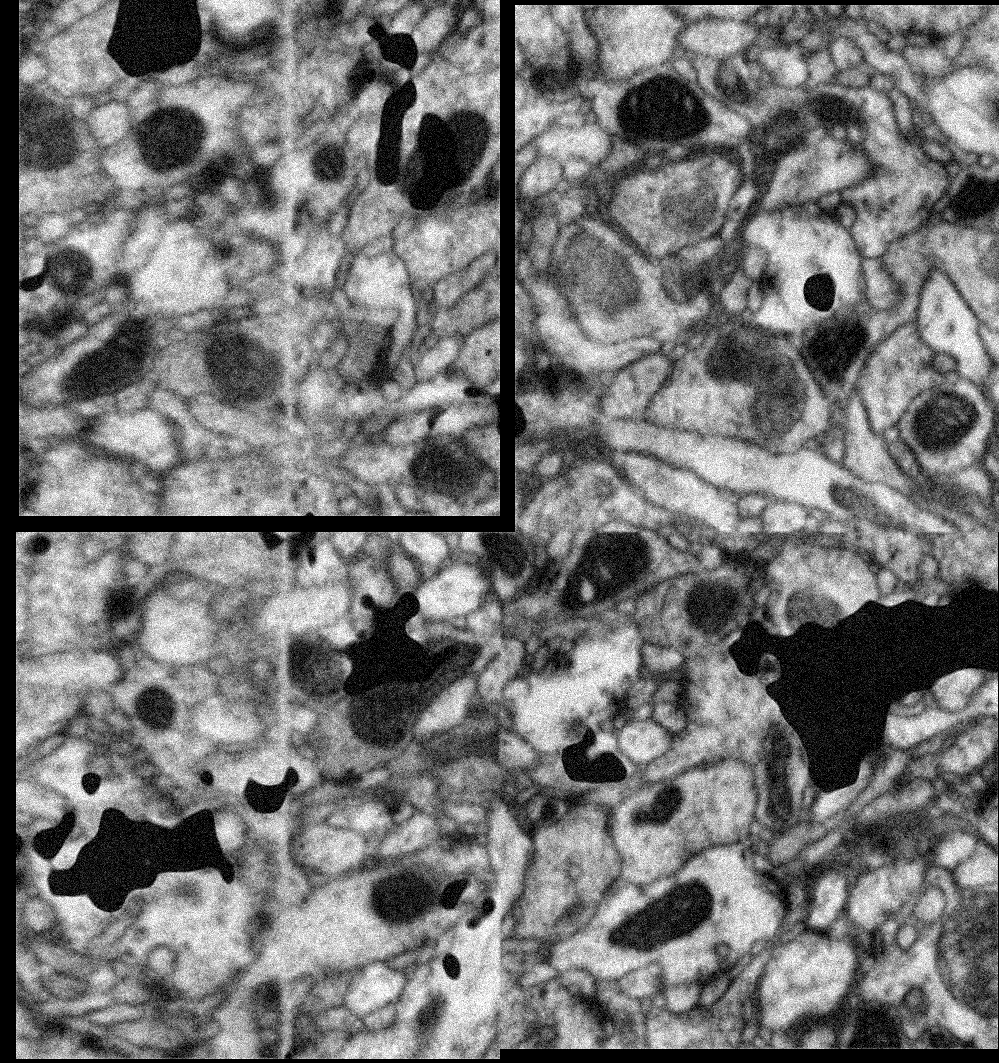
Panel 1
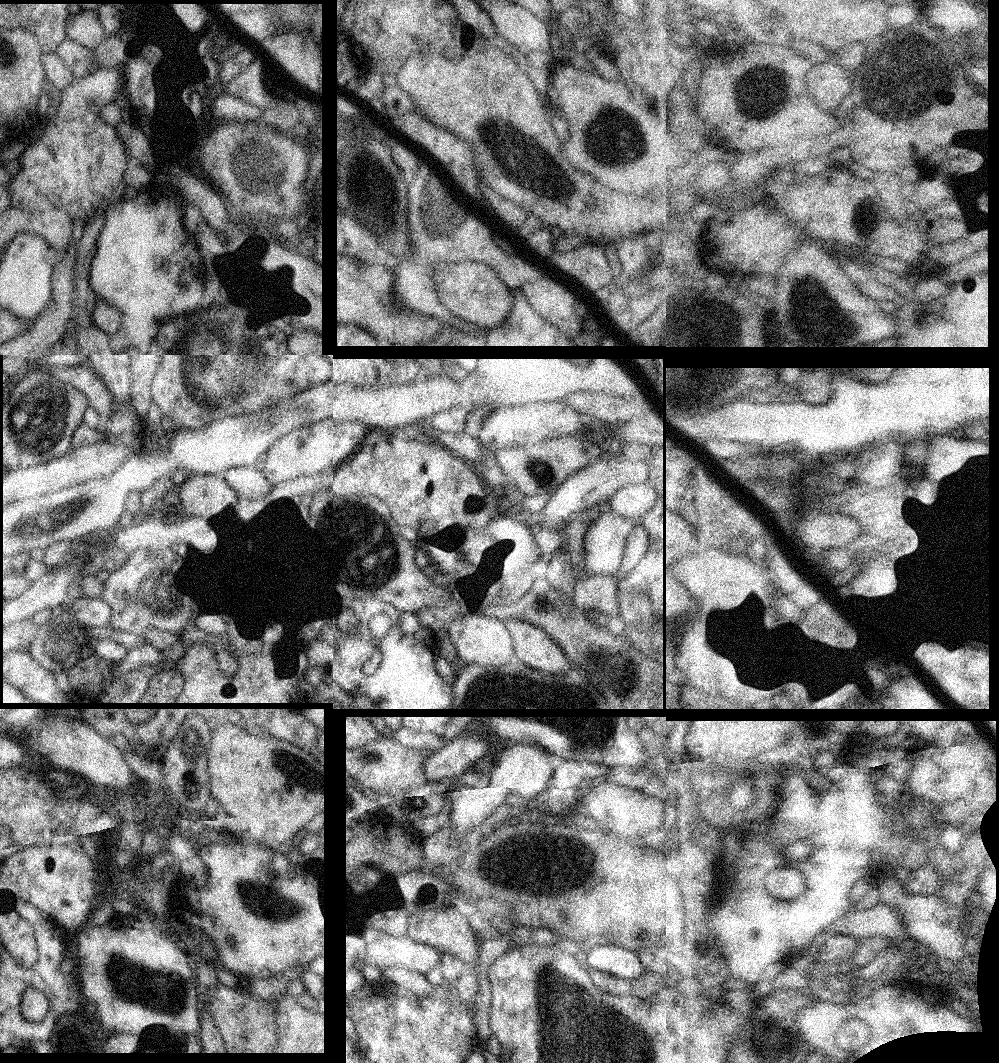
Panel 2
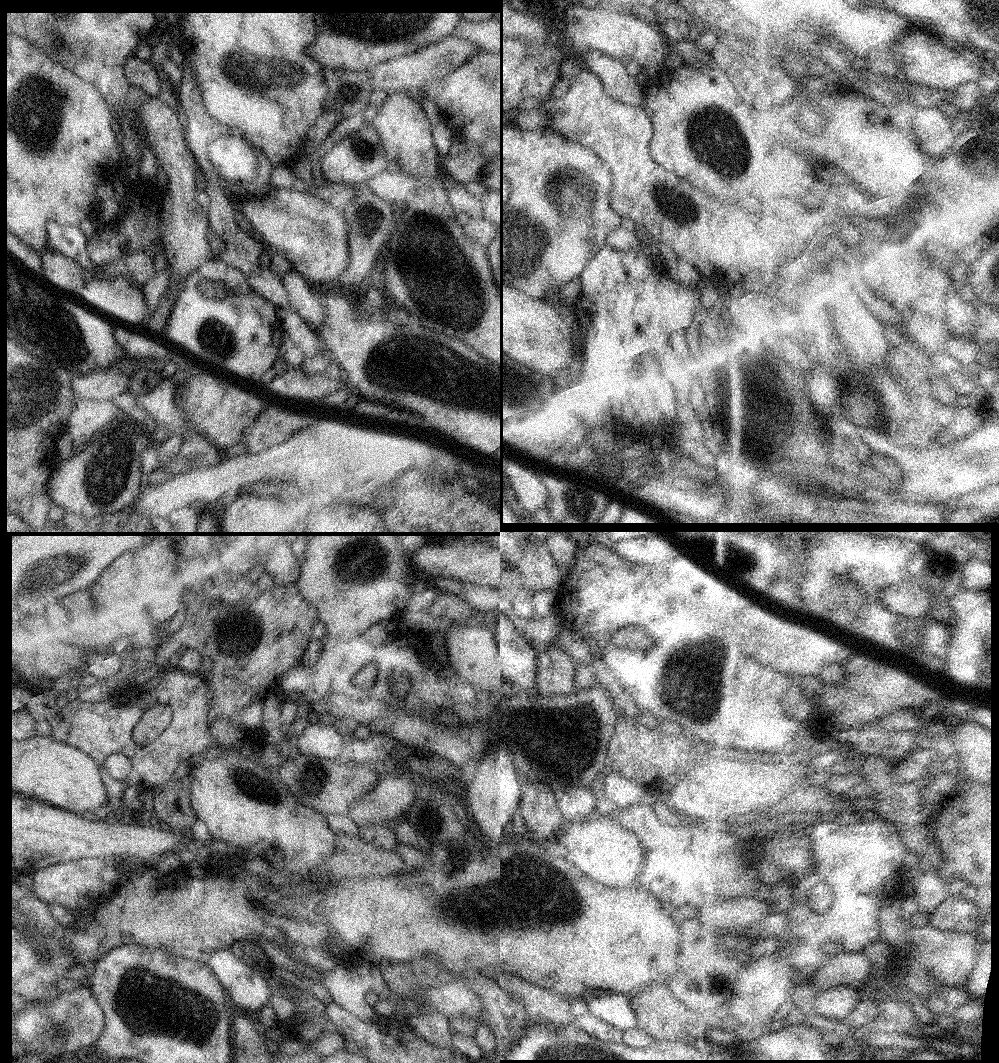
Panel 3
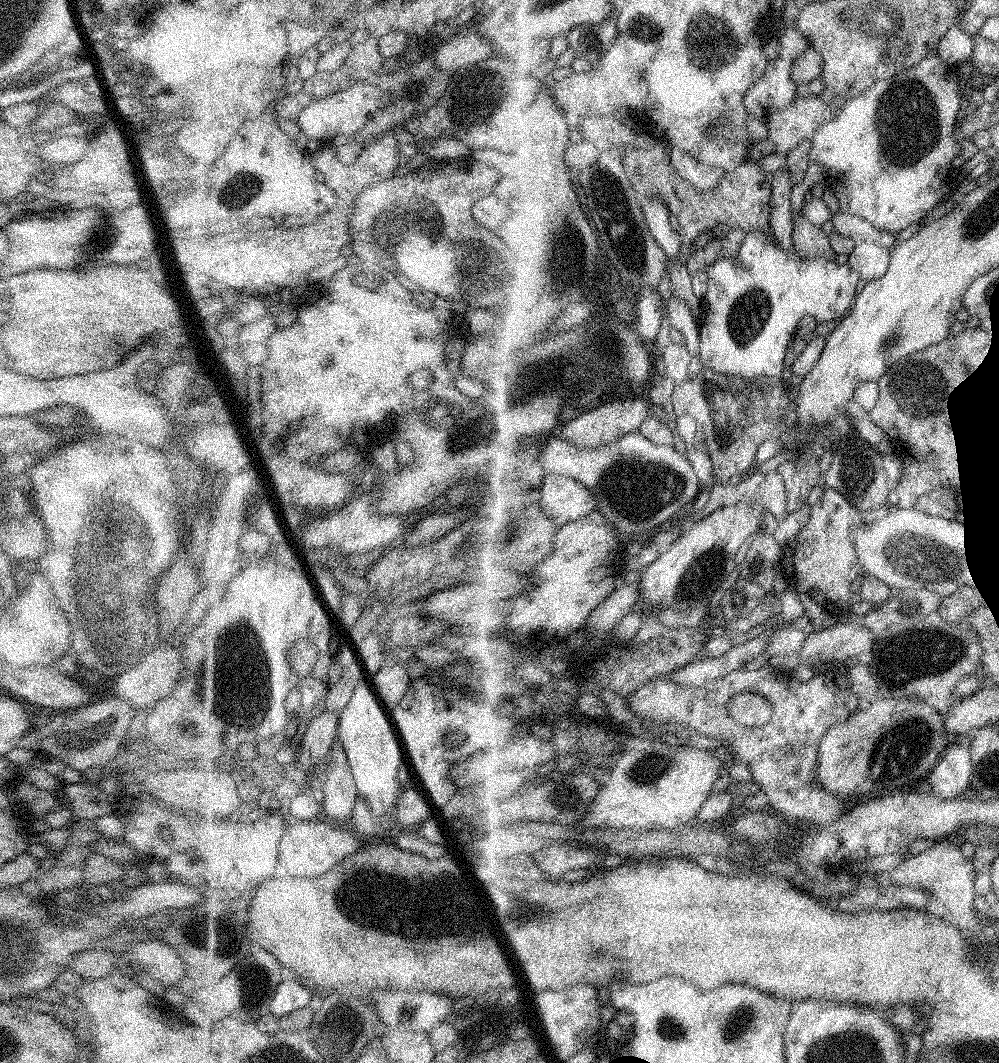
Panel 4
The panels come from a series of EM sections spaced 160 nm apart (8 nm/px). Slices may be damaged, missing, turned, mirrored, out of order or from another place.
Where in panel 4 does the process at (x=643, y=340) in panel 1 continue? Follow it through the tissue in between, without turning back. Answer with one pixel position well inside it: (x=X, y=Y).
(x=418, y=228)

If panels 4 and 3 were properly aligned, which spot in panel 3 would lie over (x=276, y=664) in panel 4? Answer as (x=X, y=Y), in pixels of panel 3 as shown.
(x=635, y=642)

